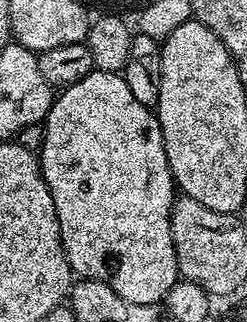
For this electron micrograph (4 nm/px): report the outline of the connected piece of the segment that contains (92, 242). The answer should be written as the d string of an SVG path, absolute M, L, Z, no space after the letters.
M94 70L90 74L86 74L86 78L82 78L71 84L69 88L63 89L53 99L52 109L48 112L47 118L44 119L43 125L44 141L38 153L40 169L46 178L46 186L54 198L54 210L58 214L62 246L73 273L85 280L97 280L106 283L129 306L135 306L135 304L159 305L163 301L164 295L170 290L170 286L174 286L174 282L180 276L180 271L174 250L174 238L170 234L170 214L172 213L172 203L176 201L178 195L178 189L176 181L172 178L170 162L166 158L166 146L162 138L160 119L157 118L155 111L142 102L138 102L138 98L134 98L130 86L126 86L121 73Z

